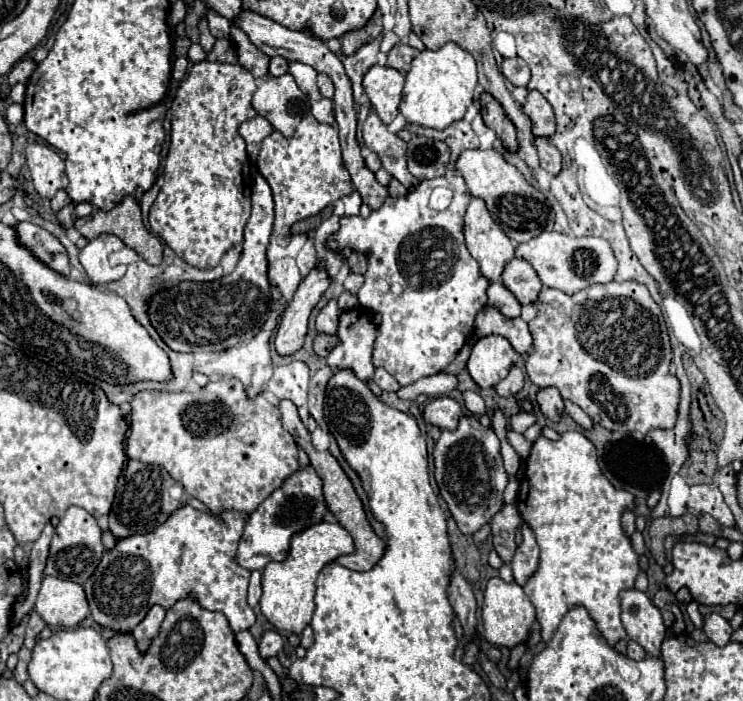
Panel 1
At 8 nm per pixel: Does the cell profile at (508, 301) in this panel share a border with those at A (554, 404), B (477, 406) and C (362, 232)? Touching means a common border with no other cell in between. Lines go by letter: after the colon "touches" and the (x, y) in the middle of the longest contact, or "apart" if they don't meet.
A: apart
B: apart
C: touches (486, 293)

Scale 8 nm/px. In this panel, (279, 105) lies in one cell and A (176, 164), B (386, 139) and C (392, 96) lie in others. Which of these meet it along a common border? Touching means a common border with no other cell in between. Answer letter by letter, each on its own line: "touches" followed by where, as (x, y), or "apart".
A: touches (251, 98)
B: apart
C: apart

